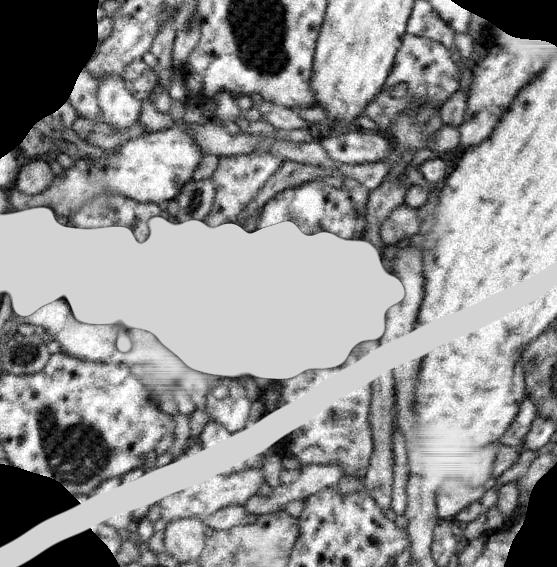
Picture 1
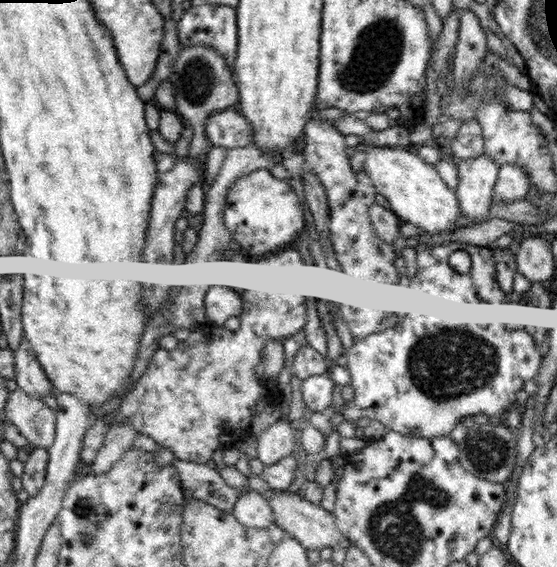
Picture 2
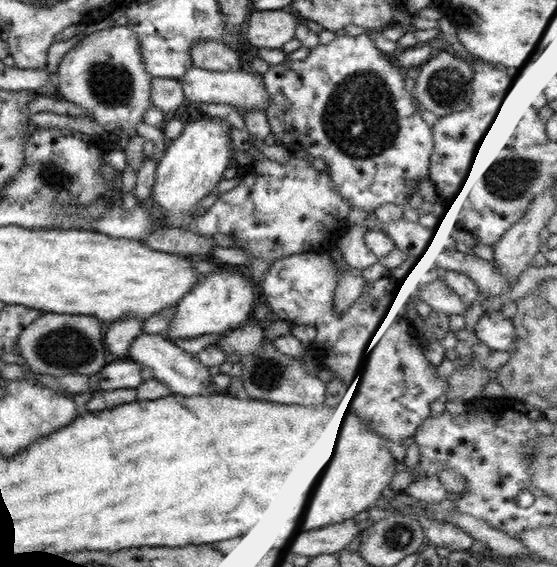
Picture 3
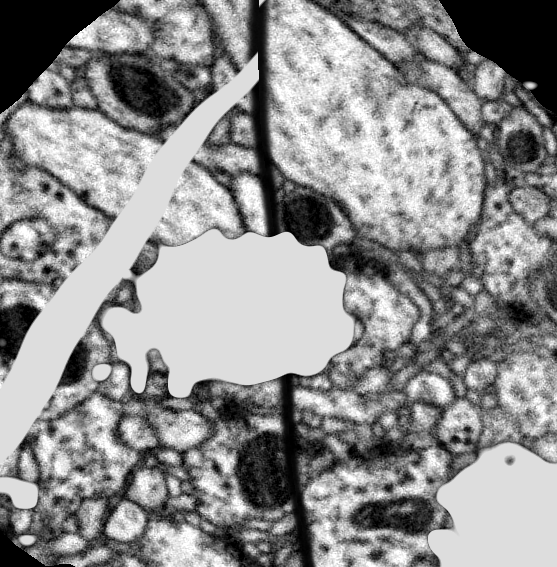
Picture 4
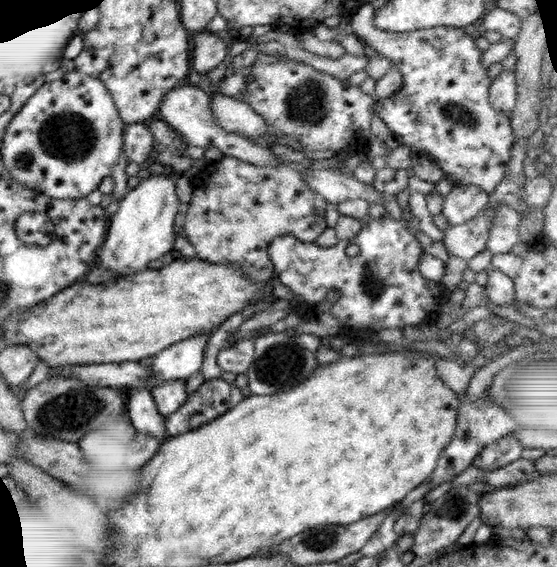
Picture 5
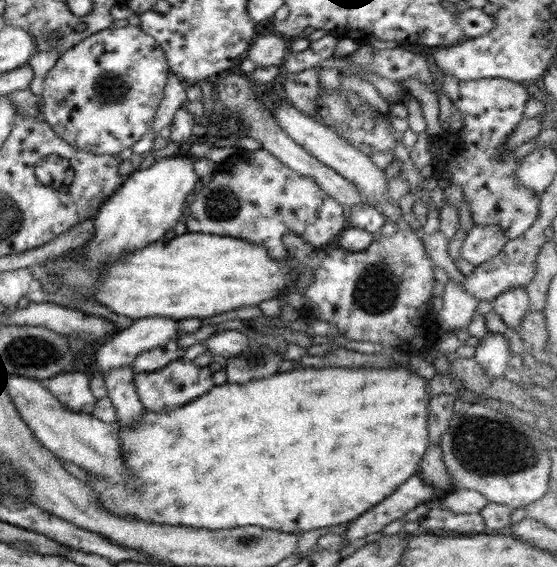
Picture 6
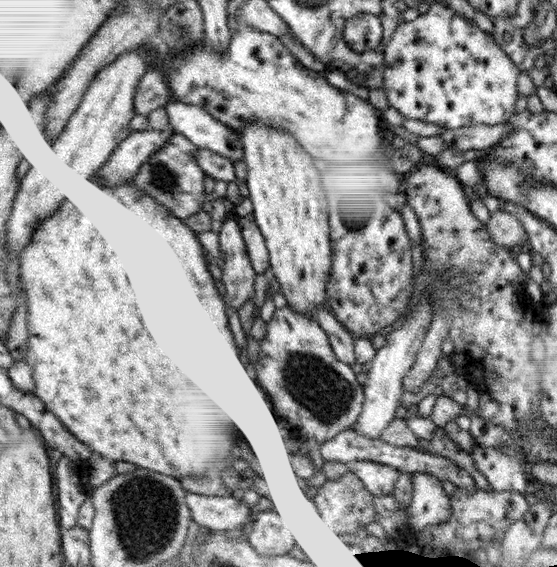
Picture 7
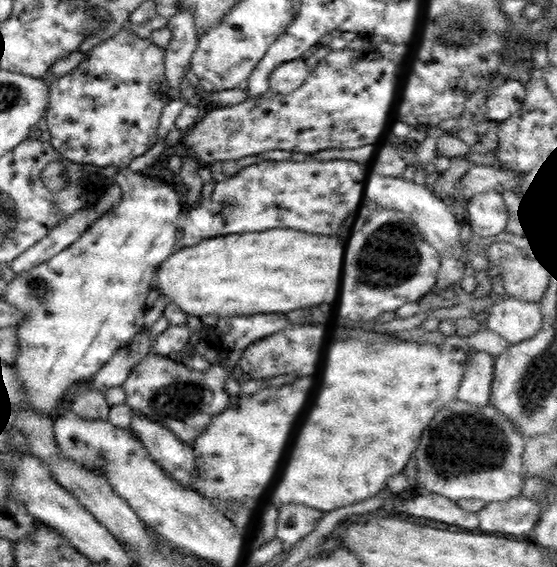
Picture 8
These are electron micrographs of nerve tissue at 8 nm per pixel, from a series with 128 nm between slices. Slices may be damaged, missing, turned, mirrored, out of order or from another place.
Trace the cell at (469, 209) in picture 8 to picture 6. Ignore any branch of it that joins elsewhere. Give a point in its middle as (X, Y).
(482, 242)

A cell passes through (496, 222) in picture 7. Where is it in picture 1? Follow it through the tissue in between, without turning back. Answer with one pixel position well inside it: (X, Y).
(35, 176)

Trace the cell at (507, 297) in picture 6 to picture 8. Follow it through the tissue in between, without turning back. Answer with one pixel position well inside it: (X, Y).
(515, 320)

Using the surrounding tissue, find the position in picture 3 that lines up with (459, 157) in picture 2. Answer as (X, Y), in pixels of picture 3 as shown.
(173, 95)

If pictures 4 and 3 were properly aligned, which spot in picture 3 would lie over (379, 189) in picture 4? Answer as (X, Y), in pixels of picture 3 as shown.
(310, 431)

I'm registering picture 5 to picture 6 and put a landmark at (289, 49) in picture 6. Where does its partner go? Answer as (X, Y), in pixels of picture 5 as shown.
(229, 54)

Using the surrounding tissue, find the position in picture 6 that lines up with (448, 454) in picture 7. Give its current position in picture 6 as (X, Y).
(480, 154)

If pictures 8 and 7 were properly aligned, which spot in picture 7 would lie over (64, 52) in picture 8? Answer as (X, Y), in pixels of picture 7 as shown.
(484, 21)

